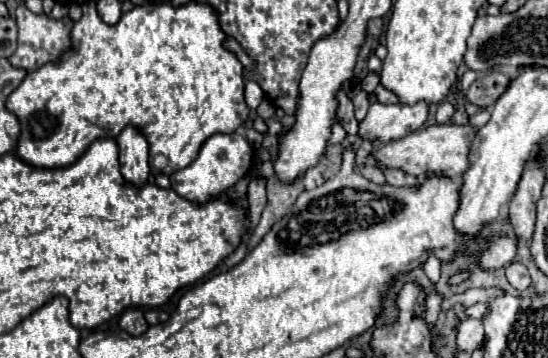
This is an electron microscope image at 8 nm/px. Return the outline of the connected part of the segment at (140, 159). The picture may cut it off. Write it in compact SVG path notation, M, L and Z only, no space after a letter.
M126 127L118 139L118 149L120 149L120 173L122 177L136 185L142 187L148 181L148 141L144 139L144 135L134 129L134 127Z

